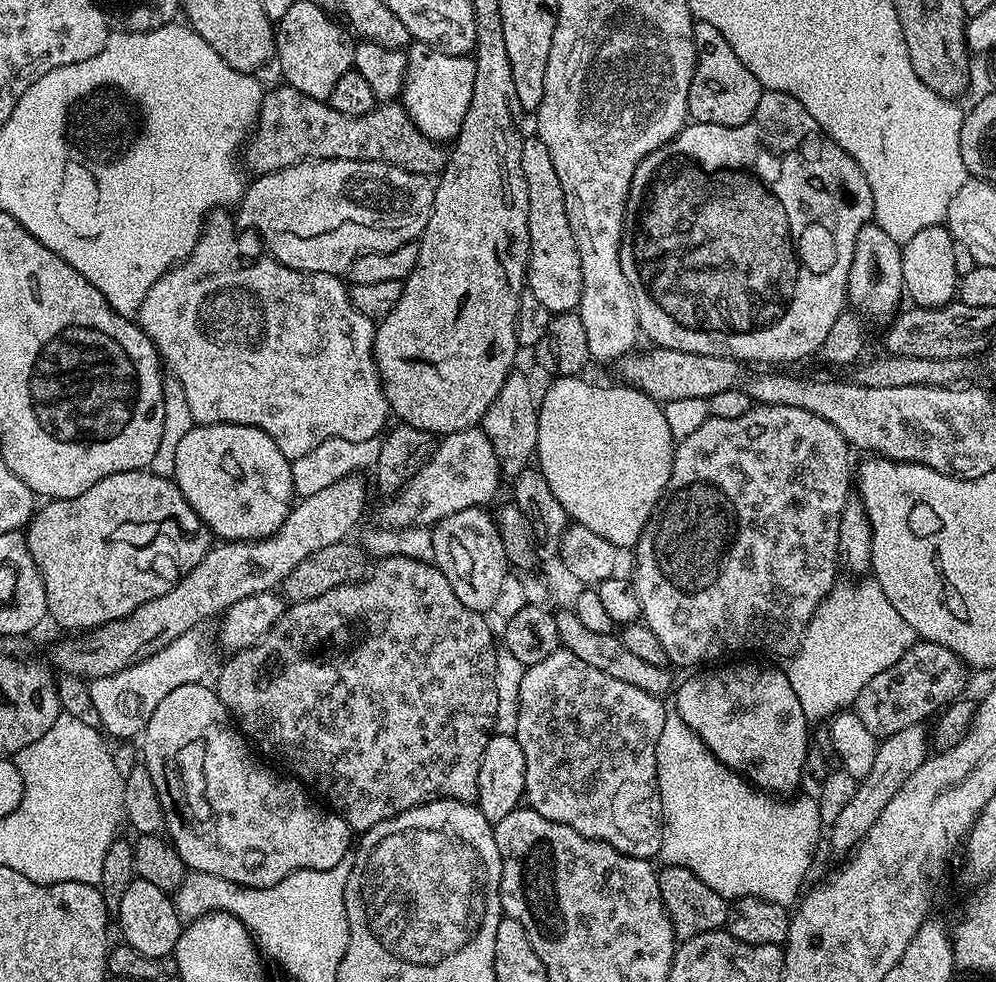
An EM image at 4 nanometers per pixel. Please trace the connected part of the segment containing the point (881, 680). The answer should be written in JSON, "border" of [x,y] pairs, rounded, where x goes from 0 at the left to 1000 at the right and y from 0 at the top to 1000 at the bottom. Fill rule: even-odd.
{"border":[[[925,651],[902,670],[896,678],[878,686],[859,708],[857,724],[876,749],[887,752],[910,743],[910,739],[928,737],[939,730],[953,715],[961,712],[968,701],[969,677],[963,668],[945,656]]]}

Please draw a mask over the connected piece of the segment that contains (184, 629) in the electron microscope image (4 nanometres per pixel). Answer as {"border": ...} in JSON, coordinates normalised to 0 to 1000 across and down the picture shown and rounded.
{"border":[[[360,484],[332,493],[314,505],[306,505],[290,521],[288,529],[274,546],[265,550],[228,551],[210,559],[207,568],[171,602],[175,615],[171,642],[163,644],[161,652],[177,652],[194,643],[201,633],[224,626],[233,616],[255,605],[274,602],[304,568],[316,560],[342,553],[361,530],[369,505]]]}

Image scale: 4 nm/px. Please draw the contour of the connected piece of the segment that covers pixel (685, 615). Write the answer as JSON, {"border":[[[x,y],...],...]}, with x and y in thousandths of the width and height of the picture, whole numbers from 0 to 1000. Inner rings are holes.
{"border":[[[765,411],[765,412],[762,412],[762,413],[756,413],[756,414],[754,414],[754,415],[752,415],[752,416],[751,416],[751,419],[750,419],[750,420],[746,420],[746,421],[745,421],[745,423],[744,423],[744,424],[742,424],[742,425],[741,425],[741,426],[721,426],[721,425],[720,425],[720,424],[716,424],[716,423],[712,423],[712,425],[711,425],[711,428],[710,428],[710,429],[709,429],[709,430],[705,430],[705,434],[701,434],[701,438],[697,438],[697,442],[693,442],[693,443],[692,443],[692,444],[691,444],[691,445],[690,445],[690,446],[688,446],[688,447],[687,447],[687,448],[685,448],[685,449],[682,449],[682,451],[680,451],[680,452],[679,452],[679,453],[678,453],[678,456],[677,456],[677,459],[676,459],[676,462],[675,462],[675,478],[674,478],[674,479],[673,479],[673,487],[672,487],[672,488],[671,488],[671,493],[670,493],[670,495],[669,495],[669,496],[668,496],[668,497],[667,497],[667,501],[666,501],[666,502],[665,502],[665,503],[664,503],[664,504],[663,504],[663,510],[662,510],[662,511],[660,511],[660,512],[659,512],[659,518],[657,518],[657,520],[656,520],[656,521],[655,521],[655,526],[654,526],[654,527],[652,527],[652,529],[651,529],[651,530],[650,530],[650,532],[649,532],[649,533],[648,533],[648,534],[647,534],[647,539],[646,539],[646,540],[645,540],[645,544],[644,544],[644,545],[643,545],[643,550],[642,550],[642,551],[641,551],[641,552],[640,552],[640,553],[639,553],[639,554],[638,554],[638,556],[637,556],[637,563],[638,563],[638,562],[639,562],[639,579],[637,579],[637,580],[636,580],[636,582],[635,582],[635,584],[633,584],[633,590],[634,590],[634,592],[635,592],[635,595],[636,595],[636,596],[637,596],[637,597],[638,597],[638,598],[639,598],[639,604],[640,604],[640,605],[641,605],[641,613],[642,613],[642,614],[643,614],[643,621],[644,621],[644,624],[645,624],[645,631],[646,631],[646,634],[649,634],[649,635],[651,635],[651,636],[652,636],[652,637],[653,637],[653,642],[657,642],[657,646],[658,646],[658,647],[659,647],[659,649],[661,649],[661,654],[665,654],[665,662],[669,662],[669,666],[670,666],[670,667],[671,667],[671,676],[672,676],[672,677],[675,677],[675,678],[677,678],[677,676],[684,676],[684,678],[685,678],[685,679],[687,679],[687,680],[695,680],[695,679],[696,679],[696,680],[695,680],[695,681],[698,681],[698,680],[699,680],[699,679],[700,679],[700,678],[707,678],[707,677],[710,677],[710,676],[711,676],[711,675],[712,675],[712,674],[723,674],[723,673],[726,673],[726,672],[727,672],[727,671],[728,671],[728,670],[731,670],[731,669],[727,669],[727,670],[726,670],[726,668],[731,668],[731,667],[733,667],[733,666],[734,666],[734,664],[768,664],[768,666],[769,666],[769,667],[771,667],[771,668],[787,668],[787,669],[786,669],[786,670],[791,670],[791,669],[794,669],[794,668],[795,668],[795,667],[796,667],[796,665],[798,665],[798,663],[799,663],[799,661],[800,661],[800,660],[802,660],[802,659],[803,659],[803,652],[804,652],[804,651],[805,651],[805,650],[806,650],[806,649],[807,649],[807,638],[809,638],[809,637],[810,637],[810,636],[811,636],[811,634],[812,634],[812,633],[813,633],[813,629],[814,629],[814,628],[815,628],[815,627],[816,627],[816,625],[818,625],[818,624],[819,624],[819,618],[820,618],[820,617],[821,617],[821,616],[822,616],[822,615],[823,615],[823,614],[824,614],[824,613],[826,613],[826,611],[827,611],[827,610],[828,610],[828,609],[830,609],[830,608],[831,608],[831,604],[832,604],[832,603],[834,603],[834,602],[835,602],[835,600],[836,600],[836,598],[837,598],[837,596],[838,596],[838,595],[839,595],[839,594],[840,594],[840,591],[841,591],[841,588],[839,588],[839,578],[840,578],[840,579],[841,579],[841,563],[842,563],[842,560],[843,560],[843,549],[842,549],[842,548],[841,548],[841,540],[842,540],[842,539],[843,539],[843,536],[842,536],[842,530],[843,530],[843,524],[844,524],[844,523],[845,523],[845,522],[846,522],[846,517],[847,517],[847,515],[848,515],[848,514],[849,514],[849,512],[850,512],[850,511],[851,511],[851,508],[852,508],[852,506],[853,506],[853,500],[851,500],[851,460],[852,460],[852,461],[853,461],[853,453],[852,453],[852,452],[851,452],[851,451],[849,451],[849,450],[848,450],[848,449],[847,449],[847,447],[846,447],[846,446],[845,446],[845,442],[844,442],[844,441],[843,441],[843,440],[842,440],[842,438],[841,438],[841,437],[840,437],[840,436],[838,436],[838,435],[837,435],[837,434],[833,434],[833,430],[829,430],[829,426],[825,426],[825,425],[824,425],[824,424],[822,424],[822,423],[821,423],[821,422],[817,422],[817,421],[816,421],[816,420],[813,420],[813,419],[811,419],[811,418],[807,418],[807,416],[805,416],[805,415],[802,415],[802,414],[801,414],[801,413],[793,413],[793,412],[785,412],[785,411]],[[727,458],[729,458],[729,460],[731,460],[731,458],[743,458],[743,460],[745,460],[745,462],[727,462]],[[763,477],[765,477],[765,509],[755,509],[755,515],[753,515],[753,509],[745,509],[745,507],[741,507],[741,503],[739,503],[739,501],[741,501],[741,499],[737,499],[737,497],[741,497],[741,495],[745,495],[745,493],[757,493],[757,491],[761,491],[761,493],[763,493],[763,489],[751,489],[751,487],[753,487],[753,485],[757,485],[757,483],[759,483],[759,481],[761,481],[761,483],[763,483]],[[775,479],[777,479],[777,485],[779,485],[779,487],[777,487],[777,489],[775,489],[775,487],[771,487],[771,485],[773,485],[773,481],[775,481]]]}

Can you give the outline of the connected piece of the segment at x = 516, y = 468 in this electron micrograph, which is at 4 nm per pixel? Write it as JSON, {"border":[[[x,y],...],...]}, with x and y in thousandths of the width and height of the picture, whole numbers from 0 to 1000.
{"border":[[[516,377],[504,391],[500,405],[488,418],[484,429],[484,438],[493,446],[496,458],[502,467],[502,479],[507,486],[516,487],[535,471],[540,450],[540,399],[534,396],[530,383],[522,377]]]}

